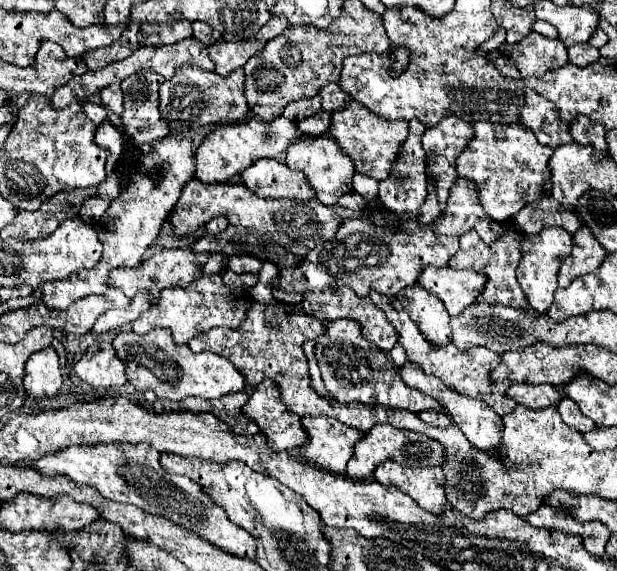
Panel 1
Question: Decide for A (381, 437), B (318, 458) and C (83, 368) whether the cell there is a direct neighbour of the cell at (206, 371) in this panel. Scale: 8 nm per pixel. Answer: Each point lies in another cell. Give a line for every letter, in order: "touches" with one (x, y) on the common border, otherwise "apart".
A: apart
B: apart
C: touches (120, 360)

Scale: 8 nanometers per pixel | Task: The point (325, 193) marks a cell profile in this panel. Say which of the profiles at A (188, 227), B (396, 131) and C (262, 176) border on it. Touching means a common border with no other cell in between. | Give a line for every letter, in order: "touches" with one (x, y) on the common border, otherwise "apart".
A: touches (323, 202)
B: touches (342, 150)
C: touches (304, 176)

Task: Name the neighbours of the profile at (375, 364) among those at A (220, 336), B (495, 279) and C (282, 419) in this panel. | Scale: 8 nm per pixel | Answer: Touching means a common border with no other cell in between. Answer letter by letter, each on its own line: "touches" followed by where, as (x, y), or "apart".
A: touches (351, 402)
B: apart
C: apart

